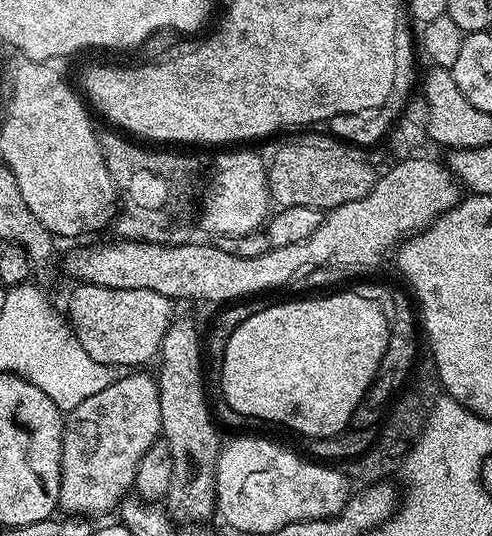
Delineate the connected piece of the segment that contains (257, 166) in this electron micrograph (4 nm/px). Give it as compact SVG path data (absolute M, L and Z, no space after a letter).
M230 148L219 154L206 176L200 200L200 226L215 237L236 237L259 231L270 209L271 194L268 186L268 170L265 159L261 159L250 148Z

